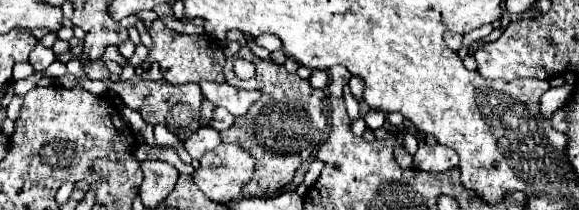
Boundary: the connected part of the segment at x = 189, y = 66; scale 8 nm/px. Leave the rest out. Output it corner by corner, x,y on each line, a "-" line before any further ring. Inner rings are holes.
161,20
151,22
149,34
155,42
153,50
149,52
149,58
157,60
161,66
161,74
165,82
177,86
177,84
187,84
187,82
201,82
201,80
211,80
211,82
223,82
223,66
225,66
225,54
219,46
217,40
209,36
187,36
187,34
177,34
169,30

